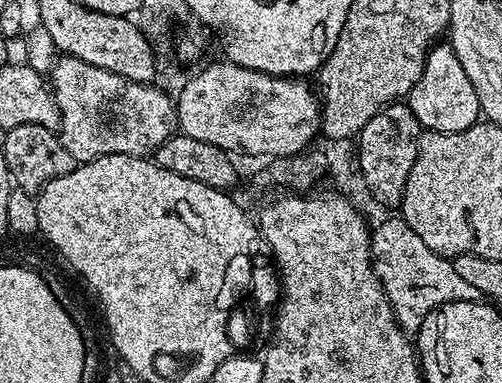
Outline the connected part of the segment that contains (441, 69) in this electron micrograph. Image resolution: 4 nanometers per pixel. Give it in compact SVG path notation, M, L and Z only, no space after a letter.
M440 42L430 49L424 74L406 97L406 103L423 129L434 132L456 133L466 130L477 123L482 114L470 78L446 42Z

